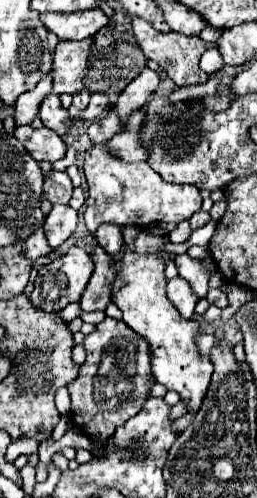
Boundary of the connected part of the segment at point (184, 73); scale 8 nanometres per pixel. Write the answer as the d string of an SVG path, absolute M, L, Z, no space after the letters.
M134 16L132 18L132 32L134 38L138 42L138 46L142 48L144 56L150 60L156 60L160 64L160 68L176 82L176 86L188 86L188 84L200 84L208 80L208 74L200 70L198 60L202 56L202 52L206 51L212 44L202 42L198 36L182 36L178 32L168 32L162 34L158 30L154 30L146 20Z

